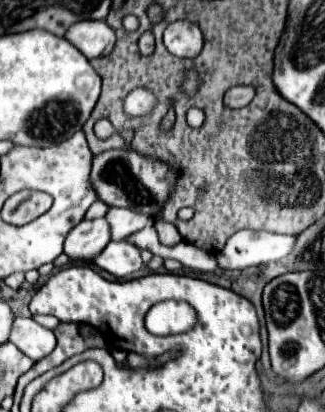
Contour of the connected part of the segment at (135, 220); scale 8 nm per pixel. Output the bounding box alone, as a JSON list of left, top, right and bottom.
[105,208,153,240]

